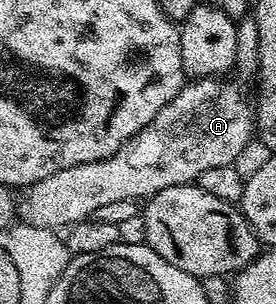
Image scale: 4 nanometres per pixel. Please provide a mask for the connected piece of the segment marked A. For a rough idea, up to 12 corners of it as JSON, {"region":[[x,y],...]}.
{"region":[[220,76],[189,81],[109,158],[23,191],[56,232],[231,166],[254,106]]}

